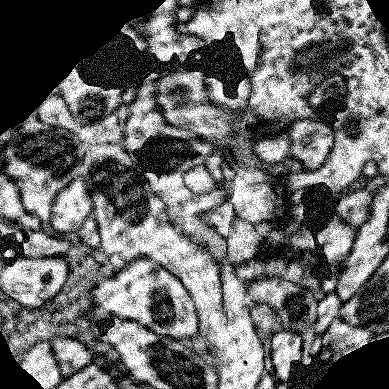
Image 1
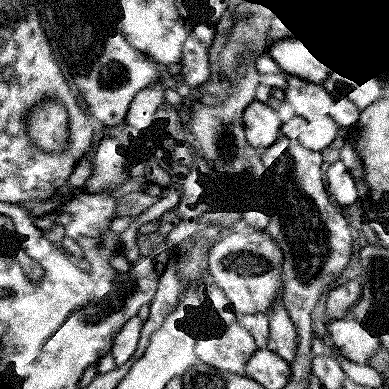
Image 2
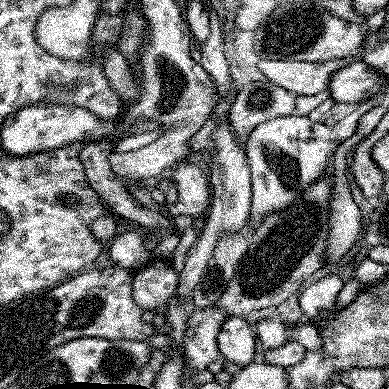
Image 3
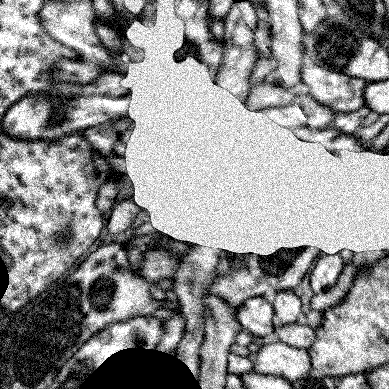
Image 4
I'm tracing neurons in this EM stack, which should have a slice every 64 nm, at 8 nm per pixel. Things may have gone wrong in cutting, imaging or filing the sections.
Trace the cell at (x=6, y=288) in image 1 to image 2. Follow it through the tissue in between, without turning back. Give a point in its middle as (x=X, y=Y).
(x=271, y=371)

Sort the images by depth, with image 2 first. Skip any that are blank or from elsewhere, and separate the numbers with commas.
2, 4, 3, 1

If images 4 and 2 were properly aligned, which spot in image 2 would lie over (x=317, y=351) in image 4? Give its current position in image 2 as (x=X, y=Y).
(x=370, y=110)

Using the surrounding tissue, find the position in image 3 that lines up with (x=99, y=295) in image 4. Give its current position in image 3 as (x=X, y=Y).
(x=82, y=313)

